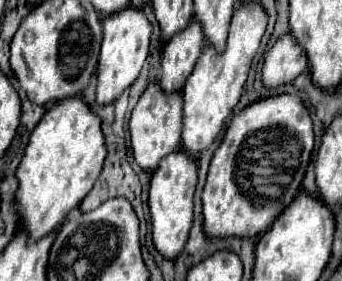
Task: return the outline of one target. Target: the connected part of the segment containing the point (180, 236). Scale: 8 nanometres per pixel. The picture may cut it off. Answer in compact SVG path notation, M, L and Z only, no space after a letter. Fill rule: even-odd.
M184 150L174 152L166 158L162 158L158 170L152 174L150 180L150 218L152 218L152 236L154 236L154 246L156 250L168 258L174 260L186 246L190 228L192 228L192 198L196 190L196 178L198 178L198 168L190 156L186 156Z

